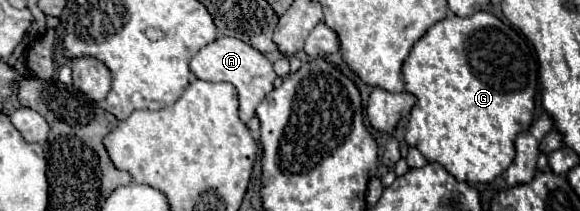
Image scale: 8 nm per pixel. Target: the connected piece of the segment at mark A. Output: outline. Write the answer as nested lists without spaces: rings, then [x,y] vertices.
[[[218,36],[214,42],[204,46],[202,50],[198,50],[190,62],[190,72],[200,80],[234,84],[238,90],[240,120],[242,122],[248,122],[250,118],[254,118],[256,106],[264,100],[266,94],[272,92],[272,88],[274,88],[272,84],[276,80],[276,72],[272,70],[270,60],[262,52],[258,52],[252,46],[244,44],[242,40],[230,38],[230,36]]]

